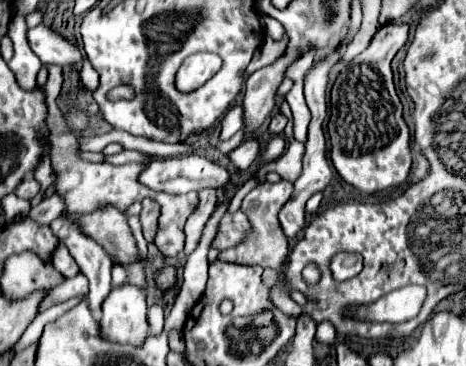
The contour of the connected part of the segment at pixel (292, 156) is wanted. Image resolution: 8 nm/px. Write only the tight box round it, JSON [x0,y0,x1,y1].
[254,101,303,183]

